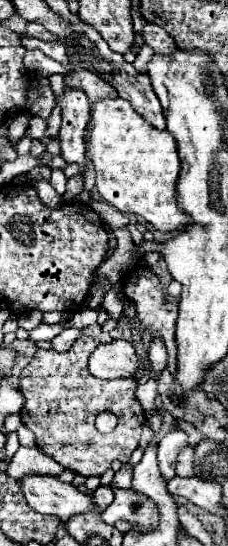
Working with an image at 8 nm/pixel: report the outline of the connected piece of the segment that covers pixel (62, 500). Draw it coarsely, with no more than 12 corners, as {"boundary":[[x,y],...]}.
{"boundary":[[29,473],[21,491],[61,521],[91,509],[91,495],[53,475]]}

